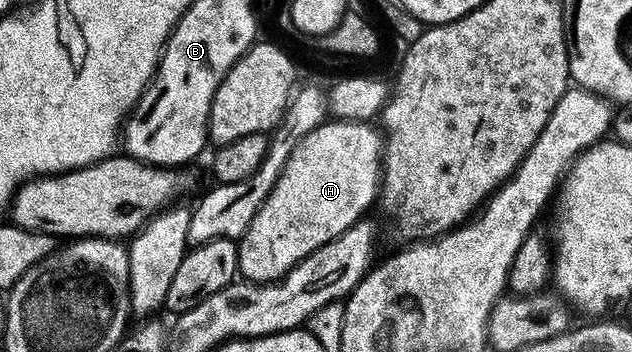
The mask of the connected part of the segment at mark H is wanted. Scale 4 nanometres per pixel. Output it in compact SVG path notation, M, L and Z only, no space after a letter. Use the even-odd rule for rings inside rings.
M332 119L314 128L313 131L289 154L269 198L257 210L249 230L238 240L238 275L245 280L262 282L280 280L288 270L297 266L313 250L325 246L333 238L349 230L368 215L367 207L376 203L381 192L381 165L383 162L384 137L378 127L358 120Z

